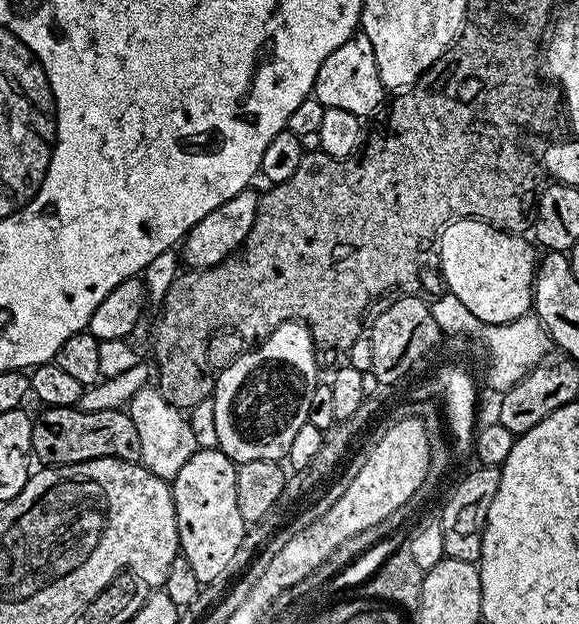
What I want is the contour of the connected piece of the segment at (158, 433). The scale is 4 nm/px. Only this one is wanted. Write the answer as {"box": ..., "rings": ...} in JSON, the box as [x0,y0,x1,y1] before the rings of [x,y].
{"box":[128,385,198,480],"rings":[[[152,385],[135,393],[128,404],[128,412],[141,438],[141,464],[160,479],[172,480],[198,449],[189,418],[179,408],[170,405]]]}

